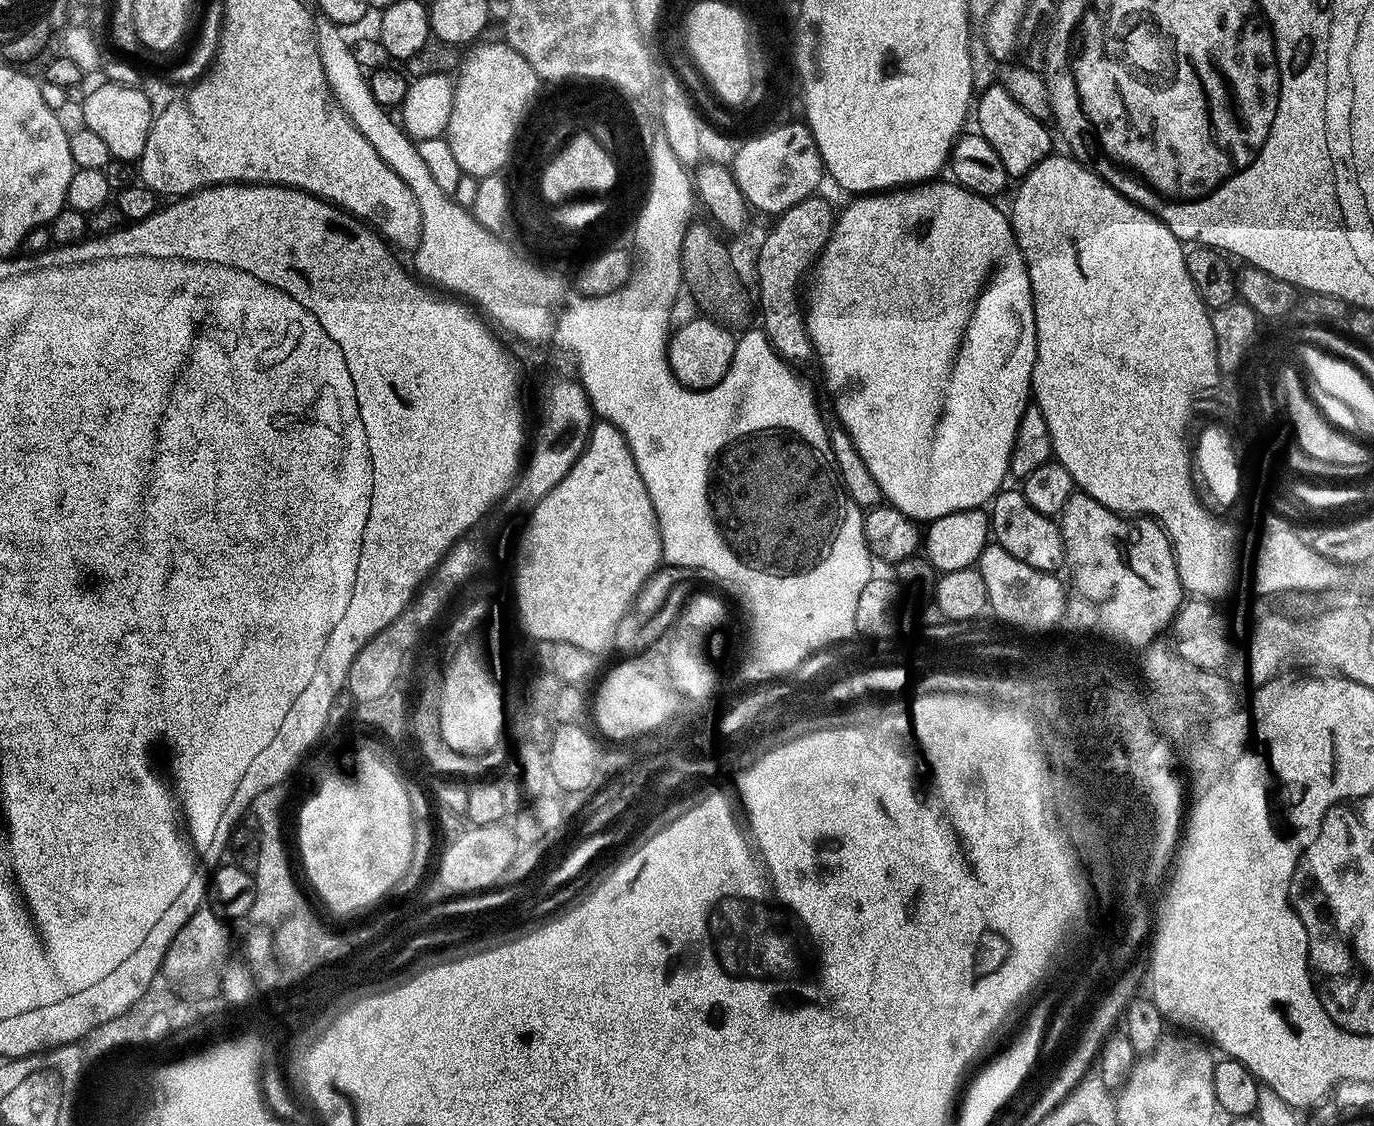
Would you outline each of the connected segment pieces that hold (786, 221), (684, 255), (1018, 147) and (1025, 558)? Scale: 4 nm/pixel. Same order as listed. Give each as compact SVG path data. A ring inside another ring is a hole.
M813 194L777 215L771 221L772 229L765 234L760 253L756 256L756 276L760 279L760 316L764 319L762 327L772 348L793 366L801 366L814 356L804 321L800 283L804 275L806 280L815 269L816 261L828 245L834 223L834 208L832 212L831 206L818 197Z
M696 220L688 226L680 251L681 277L701 315L725 326L735 326L747 320L750 298L727 246L719 238L722 239L707 221Z
M1003 83L992 84L987 90L979 93L974 104L974 120L975 116L977 124L975 127L980 135L986 138L986 142L990 142L990 146L994 146L994 154L998 154L1009 177L1022 178L1053 151L1053 133L1050 131L1049 125L1043 120L1034 118L1026 110L1022 110L1011 98Z
M1005 487L996 493L990 504L990 519L992 521L992 533L997 545L1006 550L1008 554L1014 555L1021 562L1026 562L1036 570L1051 573L1059 573L1060 567L1065 567L1068 559L1068 551L1064 549L1064 536L1060 533L1059 523L1053 517L1039 513L1024 497L1019 487Z

